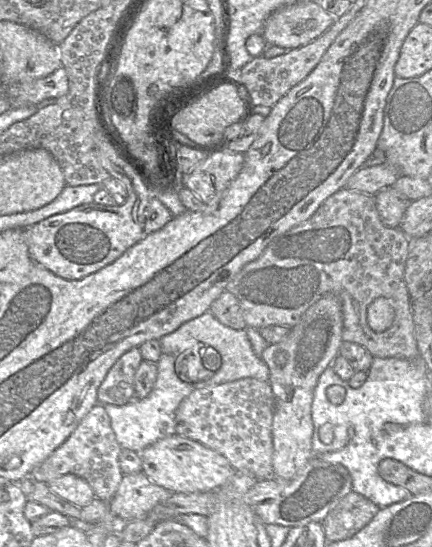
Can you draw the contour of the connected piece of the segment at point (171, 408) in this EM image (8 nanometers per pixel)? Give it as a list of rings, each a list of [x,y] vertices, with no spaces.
[[[162,353],[156,363],[158,370],[156,382],[147,397],[143,399],[135,397],[132,401],[122,406],[102,404],[111,420],[116,439],[122,448],[140,453],[144,448],[156,441],[176,434],[176,410],[181,401],[194,390],[195,383],[185,382],[178,377],[175,372],[175,358],[175,355]]]

